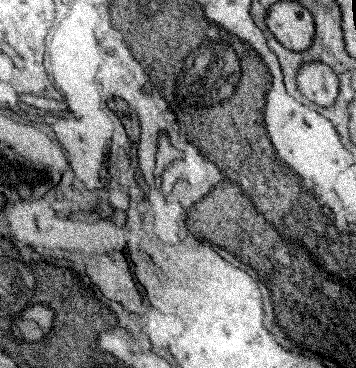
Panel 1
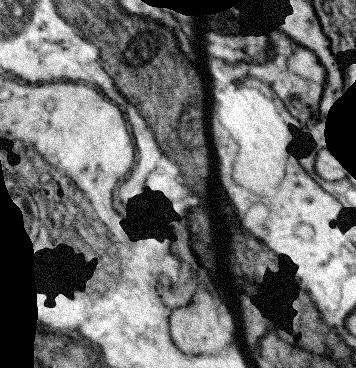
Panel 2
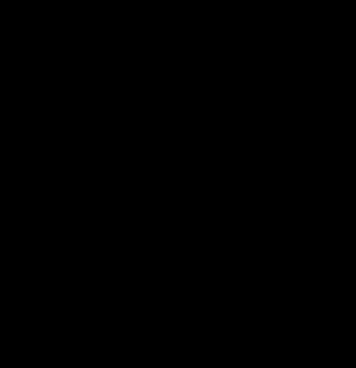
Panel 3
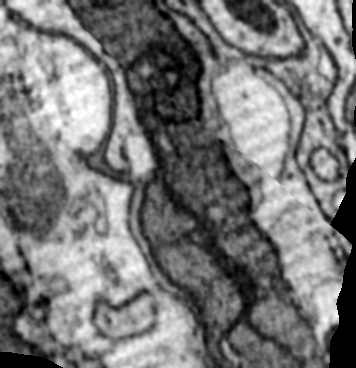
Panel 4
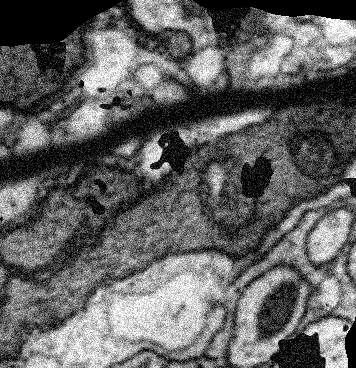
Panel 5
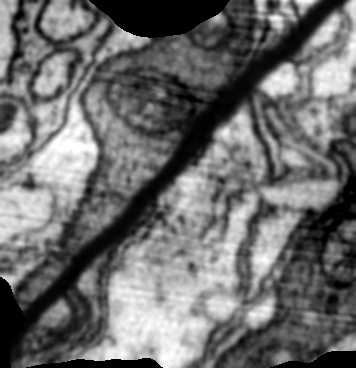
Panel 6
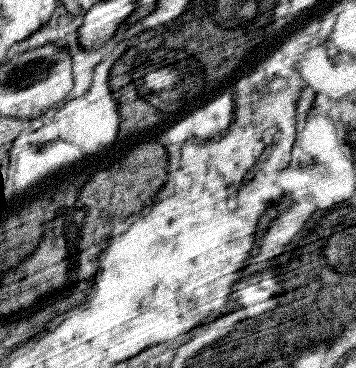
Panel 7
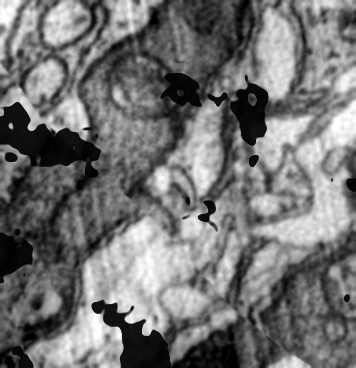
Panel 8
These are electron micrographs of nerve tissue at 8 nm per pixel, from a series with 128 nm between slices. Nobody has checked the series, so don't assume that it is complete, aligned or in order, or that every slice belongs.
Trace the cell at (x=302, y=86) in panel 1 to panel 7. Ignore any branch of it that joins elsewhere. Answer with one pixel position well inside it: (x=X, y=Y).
(x=101, y=24)

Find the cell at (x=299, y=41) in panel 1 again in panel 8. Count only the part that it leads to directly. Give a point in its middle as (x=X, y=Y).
(x=67, y=20)

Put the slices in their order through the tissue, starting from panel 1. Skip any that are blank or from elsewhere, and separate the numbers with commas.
1, 8, 6, 7, 5, 4, 2

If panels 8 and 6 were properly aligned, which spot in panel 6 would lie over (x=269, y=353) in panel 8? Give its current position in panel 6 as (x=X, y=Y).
(x=300, y=346)

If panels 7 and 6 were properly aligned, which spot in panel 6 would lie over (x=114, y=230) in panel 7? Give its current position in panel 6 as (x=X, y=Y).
(x=118, y=268)

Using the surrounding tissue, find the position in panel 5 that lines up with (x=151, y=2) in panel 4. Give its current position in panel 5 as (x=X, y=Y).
(x=291, y=183)

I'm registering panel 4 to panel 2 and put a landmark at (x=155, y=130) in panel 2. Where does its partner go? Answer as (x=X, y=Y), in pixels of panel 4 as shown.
(x=126, y=102)

